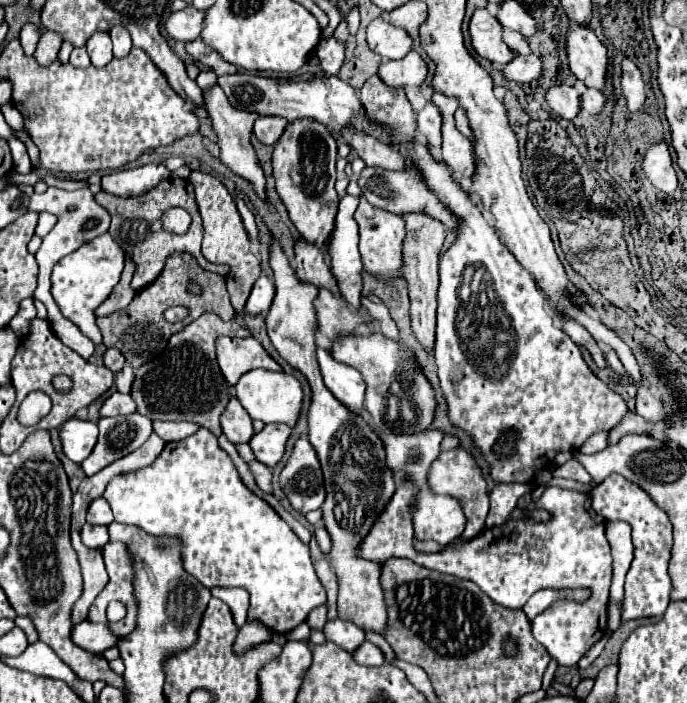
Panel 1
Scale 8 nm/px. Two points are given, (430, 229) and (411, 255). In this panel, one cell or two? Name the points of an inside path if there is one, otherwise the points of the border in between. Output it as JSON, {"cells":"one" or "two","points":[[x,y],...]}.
{"cells":"one","points":[[422,244]]}

